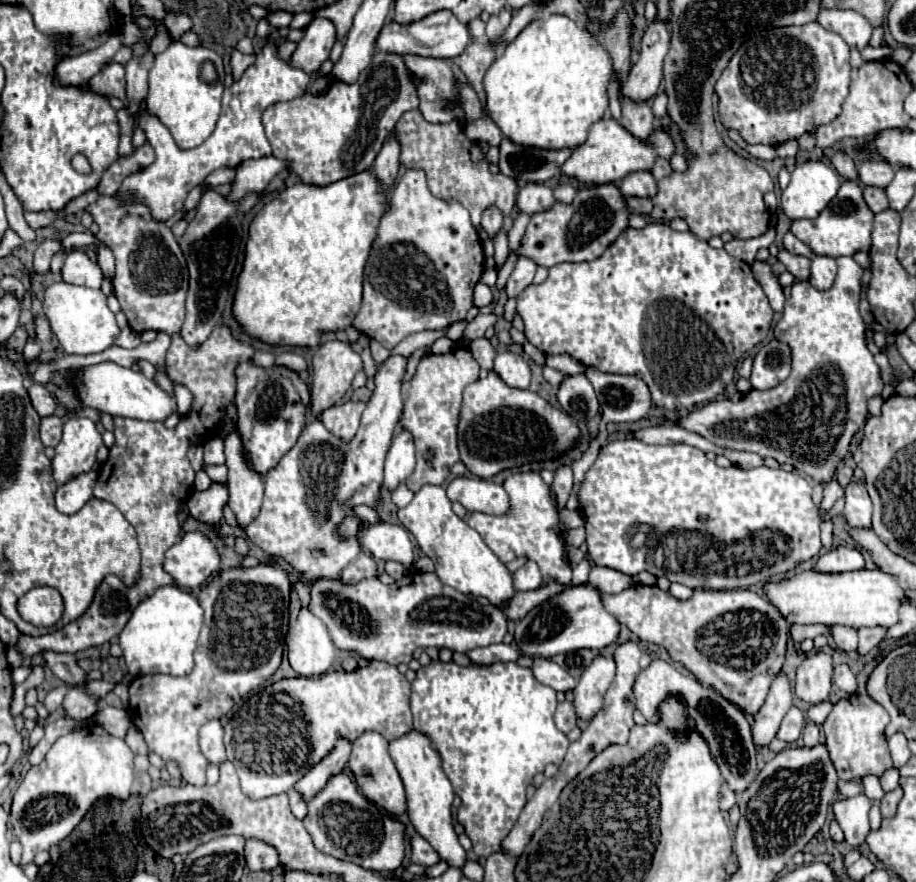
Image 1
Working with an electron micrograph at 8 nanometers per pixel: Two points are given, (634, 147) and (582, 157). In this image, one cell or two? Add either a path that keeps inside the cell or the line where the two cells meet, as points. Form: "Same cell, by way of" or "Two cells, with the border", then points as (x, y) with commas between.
Same cell, by way of (606, 143)

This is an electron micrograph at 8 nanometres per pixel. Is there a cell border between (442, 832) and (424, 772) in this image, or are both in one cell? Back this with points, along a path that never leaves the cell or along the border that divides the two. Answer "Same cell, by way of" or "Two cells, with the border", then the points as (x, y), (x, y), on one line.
Same cell, by way of (439, 802)

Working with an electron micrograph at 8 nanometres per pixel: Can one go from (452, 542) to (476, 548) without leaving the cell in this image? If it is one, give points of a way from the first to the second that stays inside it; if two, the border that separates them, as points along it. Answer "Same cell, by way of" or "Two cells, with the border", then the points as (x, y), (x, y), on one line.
Same cell, by way of (464, 548)

